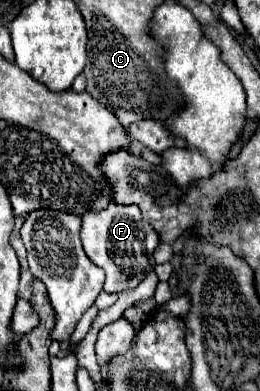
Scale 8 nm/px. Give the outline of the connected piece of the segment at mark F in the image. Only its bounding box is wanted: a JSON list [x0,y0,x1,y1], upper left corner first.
[82,204,158,292]

